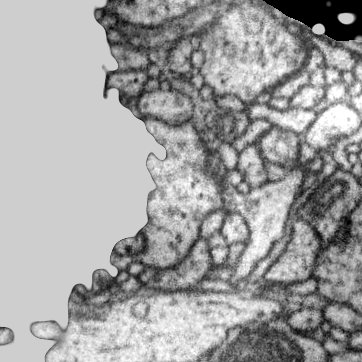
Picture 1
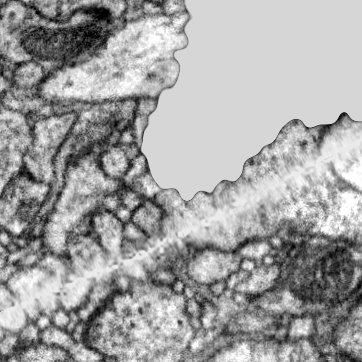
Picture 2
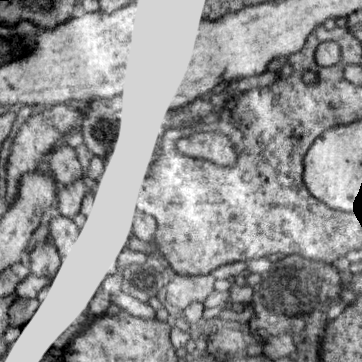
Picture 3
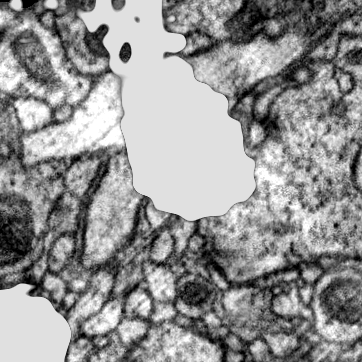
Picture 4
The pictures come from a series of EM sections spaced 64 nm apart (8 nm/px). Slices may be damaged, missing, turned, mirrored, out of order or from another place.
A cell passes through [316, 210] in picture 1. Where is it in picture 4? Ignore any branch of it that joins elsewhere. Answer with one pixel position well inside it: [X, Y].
[64, 249]

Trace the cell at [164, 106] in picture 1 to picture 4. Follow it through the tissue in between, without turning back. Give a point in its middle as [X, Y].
[244, 304]

